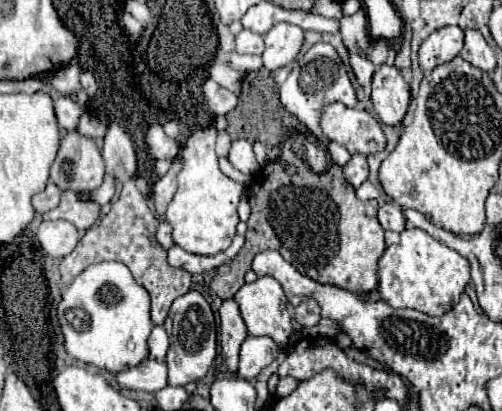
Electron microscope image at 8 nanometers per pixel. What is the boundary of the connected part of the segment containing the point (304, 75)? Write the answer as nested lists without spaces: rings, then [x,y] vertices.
[[[316,43],[298,61],[298,65],[300,65],[300,75],[294,77],[292,81],[286,81],[280,87],[280,101],[292,115],[298,117],[300,123],[304,123],[322,141],[324,135],[320,133],[320,117],[324,113],[324,107],[336,101],[344,103],[346,107],[356,107],[356,91],[348,79],[342,59],[334,51],[334,47],[328,43]]]

